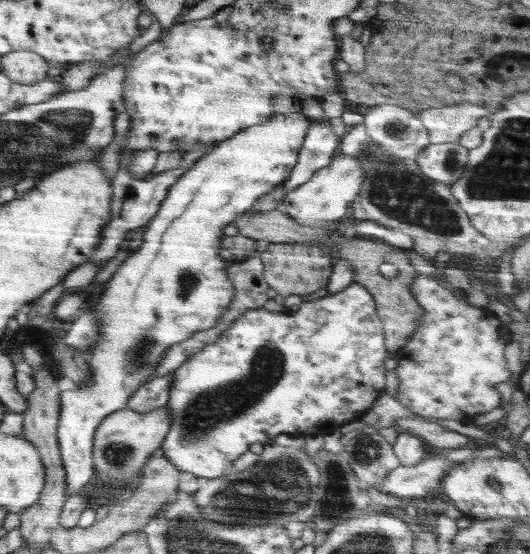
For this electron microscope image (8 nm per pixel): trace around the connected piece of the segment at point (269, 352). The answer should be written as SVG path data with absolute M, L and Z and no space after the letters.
M357 282L351 283L337 294L329 294L312 301L302 302L290 313L275 314L265 309L249 310L245 314L241 314L215 342L205 344L205 348L201 352L193 354L185 364L181 364L177 370L172 371L175 375L175 382L169 390L169 400L166 403L169 411L171 411L171 426L160 446L161 451L181 471L192 472L195 477L209 480L223 474L239 456L249 450L249 445L255 442L263 444L273 442L278 434L283 433L307 437L315 436L315 434L324 436L338 432L344 424L359 421L367 410L371 409L373 402L384 393L386 372L384 360L390 354L384 343L384 324L376 312L373 296L365 290L365 286L361 286Z

